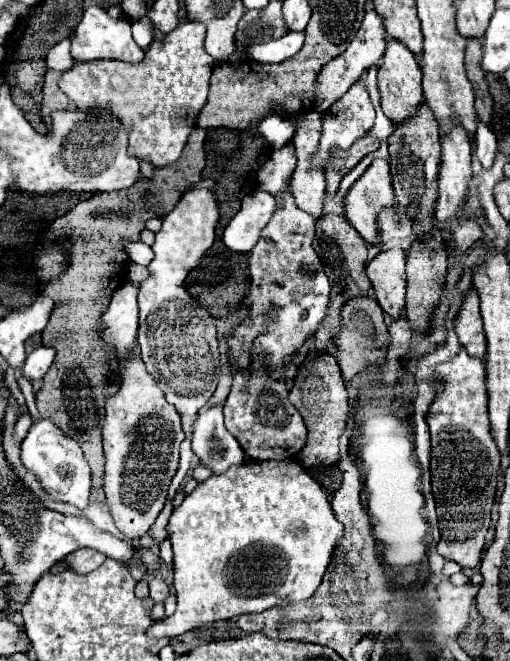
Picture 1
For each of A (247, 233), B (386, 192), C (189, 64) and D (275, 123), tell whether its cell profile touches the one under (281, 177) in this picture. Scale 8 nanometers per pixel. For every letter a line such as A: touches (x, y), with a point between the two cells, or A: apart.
A: touches (267, 191)
B: apart
C: apart
D: touches (281, 146)

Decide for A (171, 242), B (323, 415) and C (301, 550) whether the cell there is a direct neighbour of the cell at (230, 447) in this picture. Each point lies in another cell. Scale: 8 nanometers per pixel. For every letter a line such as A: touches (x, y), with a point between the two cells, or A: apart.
A: touches (199, 410)
B: apart
C: touches (229, 468)

